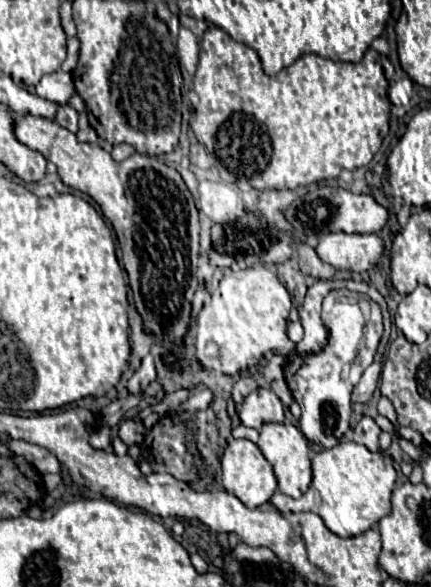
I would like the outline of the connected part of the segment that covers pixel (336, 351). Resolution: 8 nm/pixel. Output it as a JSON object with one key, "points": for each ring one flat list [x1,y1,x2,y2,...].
{"points":[[361,297,363,303,359,305,357,317,351,305,349,321,343,319,343,325,337,321,337,325,331,323,329,327,329,339,327,345,317,353,291,353,287,357,287,363,283,367,285,381,295,397,295,401,301,405,301,419,299,429,305,433,305,437,313,443,319,443,323,447,333,447,345,433,349,431,349,419,351,419,351,391,359,383,361,373,371,365,375,353,371,351,371,343,375,341,375,351,383,333,381,323,381,309,375,301,369,297]]}

